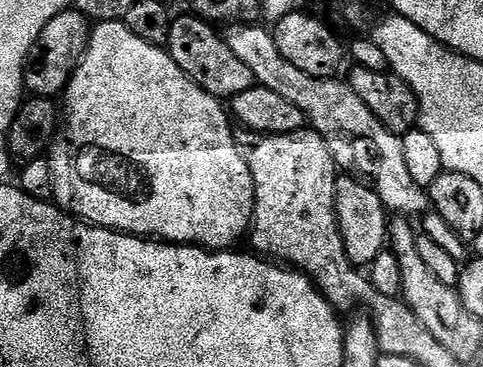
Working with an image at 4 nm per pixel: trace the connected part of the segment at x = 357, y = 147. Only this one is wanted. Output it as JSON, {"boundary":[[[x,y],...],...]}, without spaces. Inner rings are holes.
{"boundary":[[[259,23],[238,24],[229,27],[226,39],[230,50],[254,74],[256,84],[266,90],[274,90],[274,94],[282,94],[298,110],[302,110],[305,121],[311,131],[316,132],[326,142],[330,154],[334,158],[337,169],[343,175],[353,176],[358,182],[370,186],[378,198],[382,198],[385,209],[389,213],[401,217],[420,218],[429,211],[430,201],[425,189],[410,178],[410,170],[406,167],[406,158],[402,155],[402,142],[362,103],[362,98],[354,94],[354,90],[343,79],[314,78],[310,74],[302,74],[298,66],[286,62],[276,45],[276,37],[271,31],[260,28]]]}

